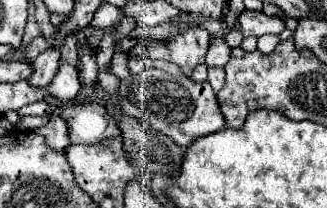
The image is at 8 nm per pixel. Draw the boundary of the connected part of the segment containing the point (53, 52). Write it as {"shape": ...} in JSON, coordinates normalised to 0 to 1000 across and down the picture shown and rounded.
{"shape":[[[165,216],[153,245],[128,255],[104,303],[104,351],[92,370],[92,399],[104,409],[141,409],[153,399],[153,380],[165,370],[165,351],[177,341],[177,293],[183,293],[183,226]]]}

